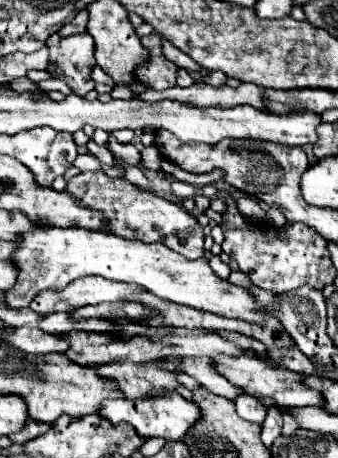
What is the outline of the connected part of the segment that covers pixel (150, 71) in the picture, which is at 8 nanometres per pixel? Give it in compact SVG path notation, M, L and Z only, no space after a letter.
M149 34L141 38L141 44L149 50L149 60L147 64L141 64L141 68L135 72L135 80L147 88L157 88L157 90L173 88L179 66L163 56L161 36Z

